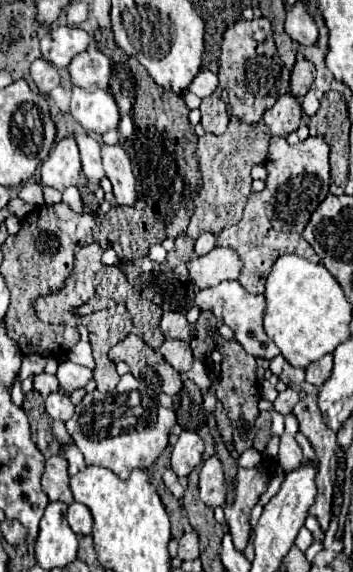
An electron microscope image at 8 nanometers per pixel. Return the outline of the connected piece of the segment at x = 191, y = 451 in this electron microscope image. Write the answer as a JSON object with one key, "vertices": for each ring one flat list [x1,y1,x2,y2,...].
{"vertices":[[183,430,173,448,171,468,179,478,187,476,201,462,201,454,203,454,203,440,195,432]]}

